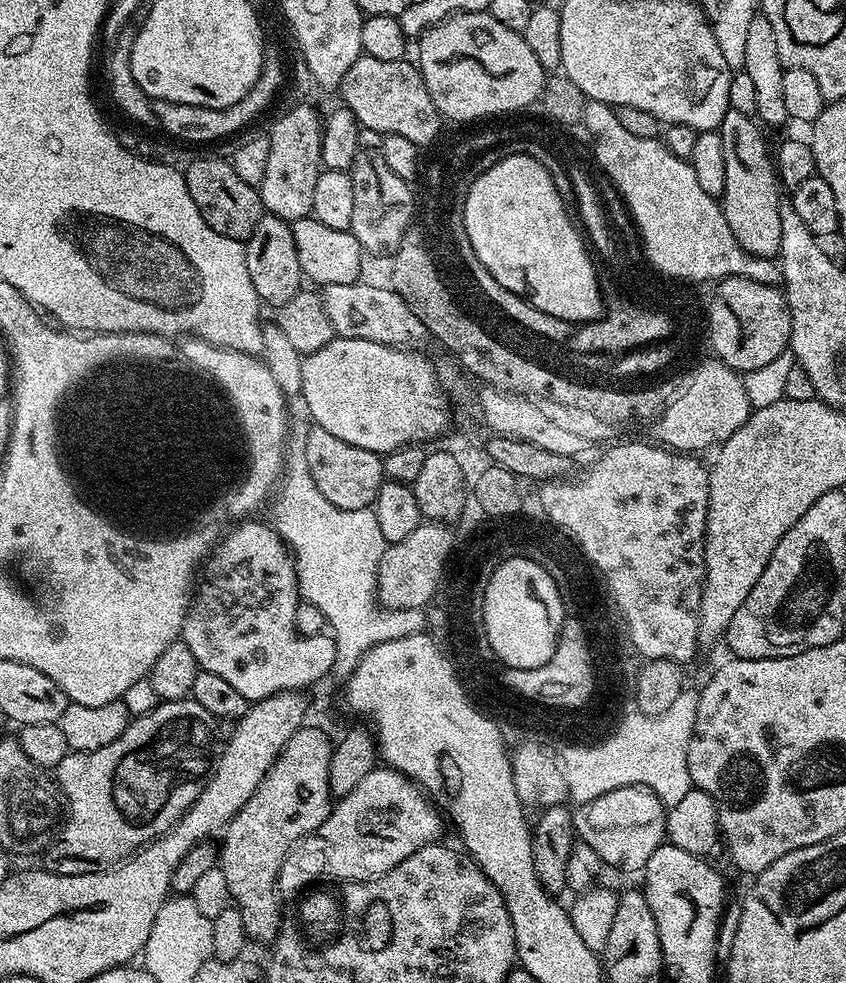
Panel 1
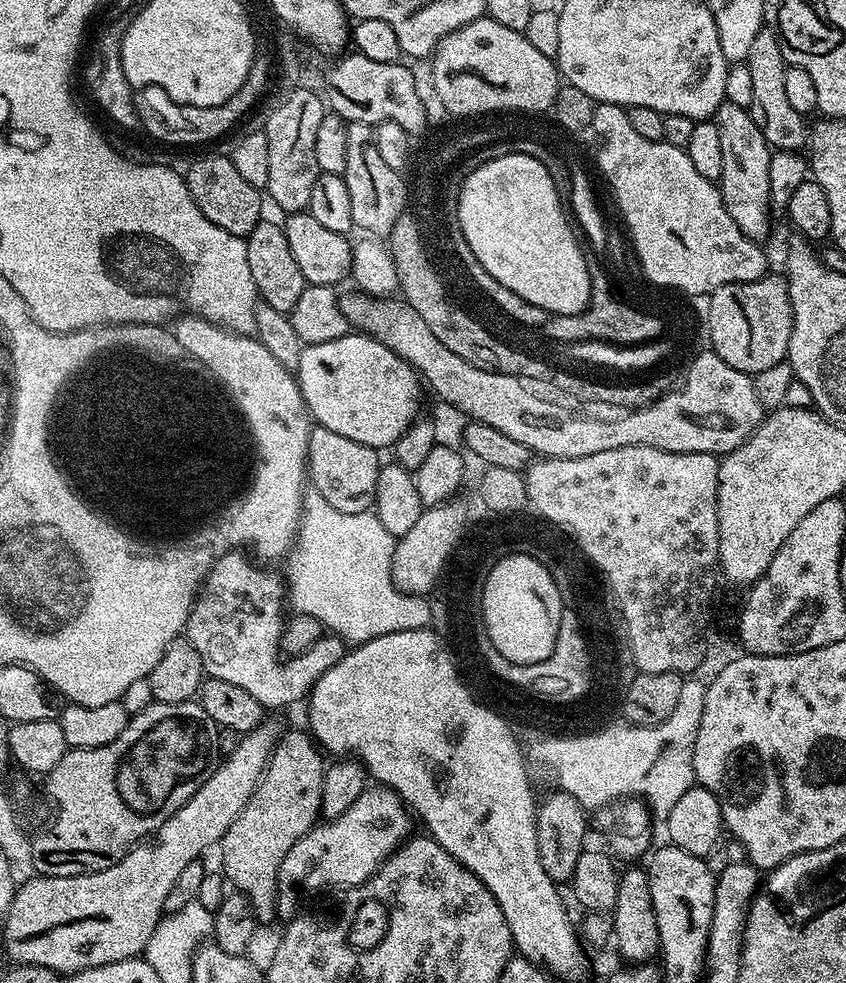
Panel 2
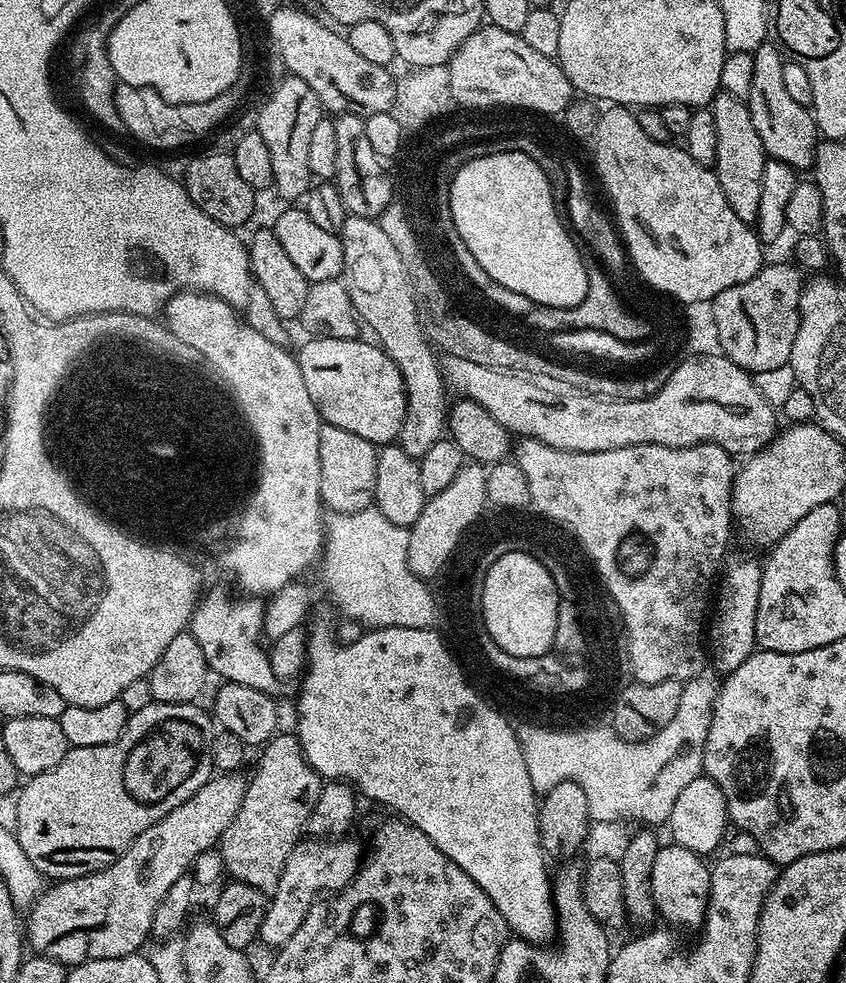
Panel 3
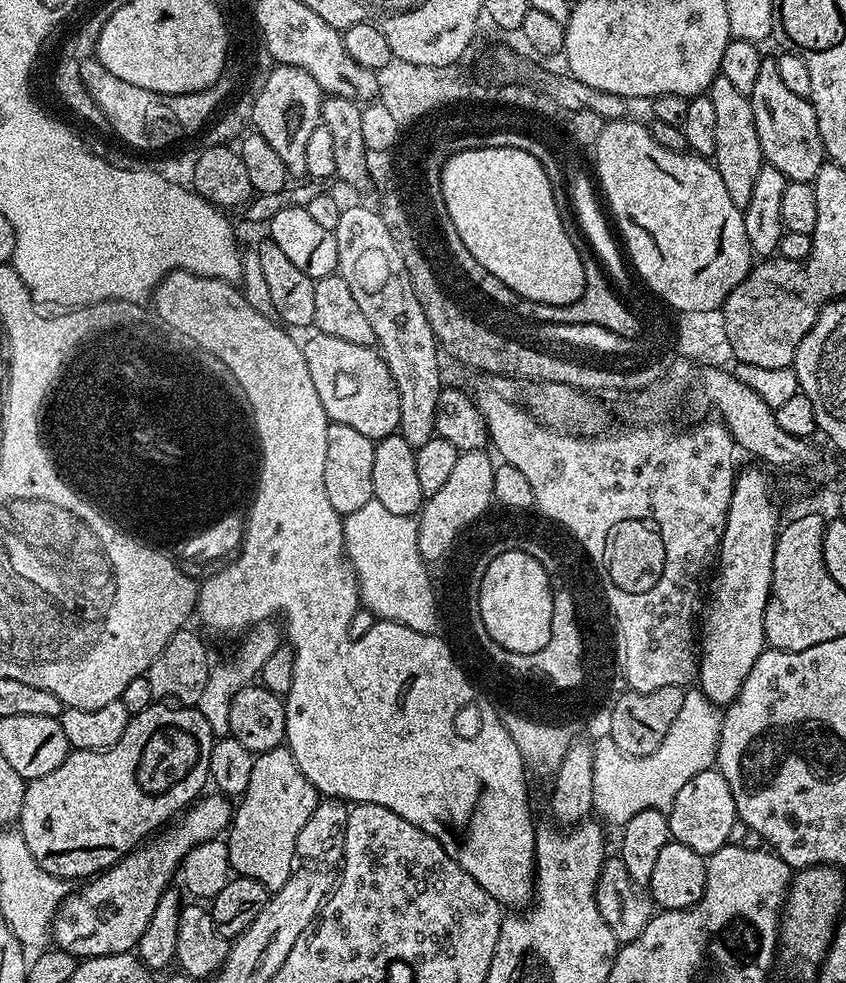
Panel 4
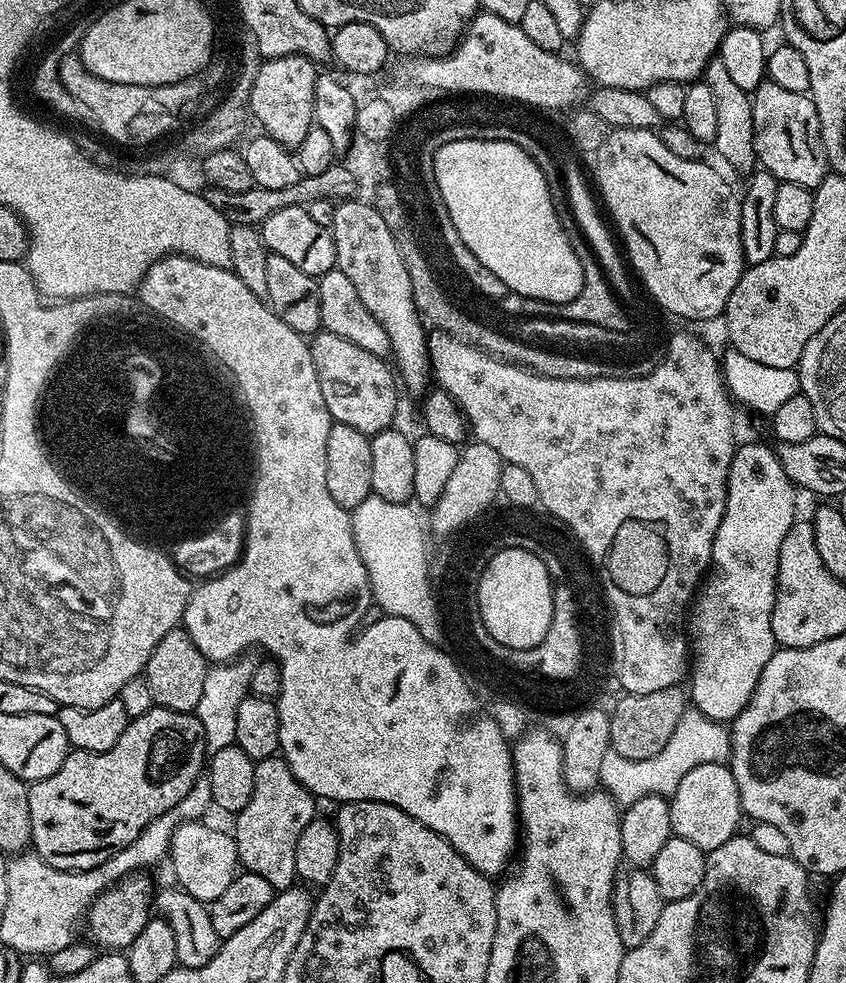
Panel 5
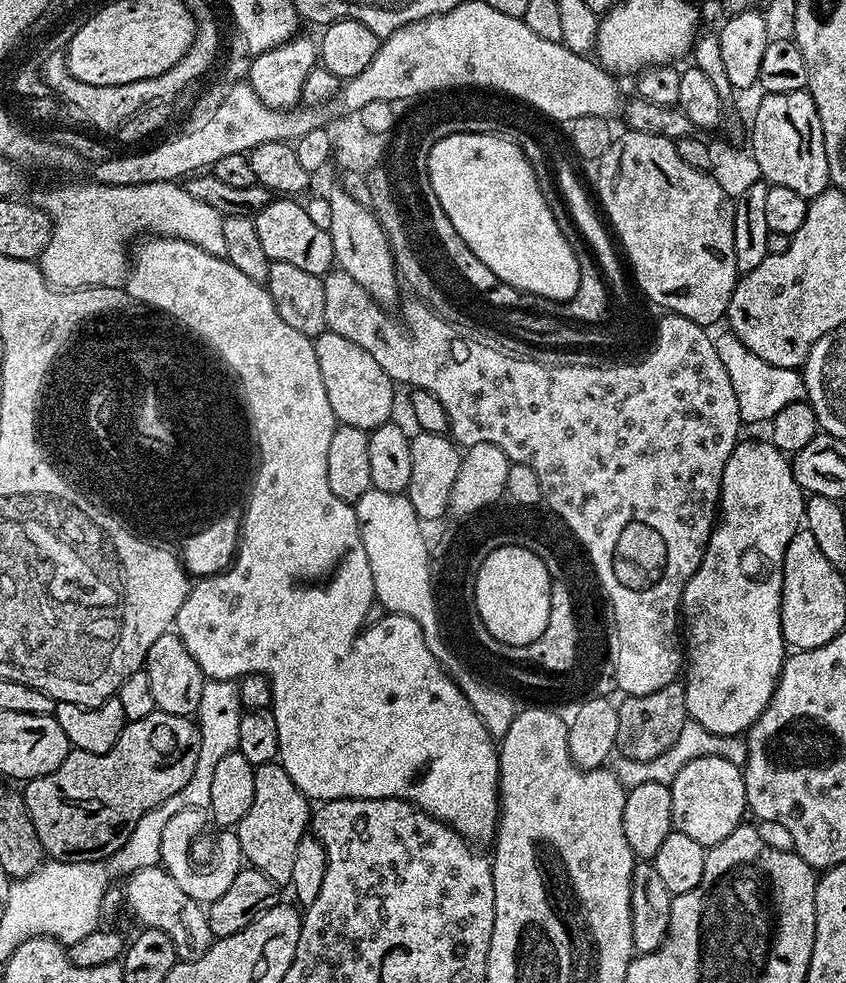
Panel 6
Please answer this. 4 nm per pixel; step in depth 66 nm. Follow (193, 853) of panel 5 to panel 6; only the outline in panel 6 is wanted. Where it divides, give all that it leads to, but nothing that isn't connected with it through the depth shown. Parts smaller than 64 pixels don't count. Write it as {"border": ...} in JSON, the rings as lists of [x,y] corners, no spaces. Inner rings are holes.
{"border":[[[188,809],[179,811],[174,818],[170,818],[166,830],[162,833],[160,864],[170,874],[170,878],[174,878],[174,882],[178,882],[178,886],[182,886],[182,890],[186,890],[186,894],[190,894],[192,900],[198,901],[202,906],[207,906],[218,898],[222,898],[222,894],[226,894],[230,882],[234,882],[234,878],[240,873],[242,857],[235,831],[224,830],[220,832],[222,833],[220,837],[215,837],[214,855],[211,858],[210,866],[203,870],[197,870],[194,867],[191,846],[203,833],[200,831],[204,828],[204,817],[206,820],[204,810]]]}

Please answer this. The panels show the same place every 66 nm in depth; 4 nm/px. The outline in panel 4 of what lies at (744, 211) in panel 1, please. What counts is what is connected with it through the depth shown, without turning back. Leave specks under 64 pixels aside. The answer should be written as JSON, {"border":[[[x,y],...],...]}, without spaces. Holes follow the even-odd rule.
{"border":[[[718,75],[706,93],[710,102],[714,102],[716,118],[716,141],[711,159],[718,174],[722,174],[722,183],[730,198],[741,206],[750,202],[754,191],[754,182],[758,179],[758,170],[766,163],[762,154],[762,142],[758,142],[758,126],[754,126],[754,110],[749,96],[742,94],[725,76]]]}

